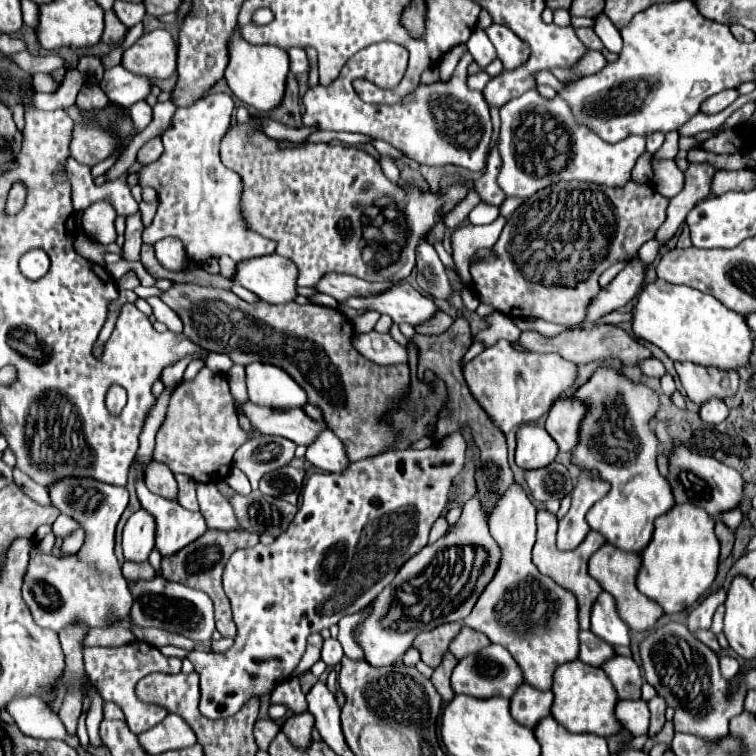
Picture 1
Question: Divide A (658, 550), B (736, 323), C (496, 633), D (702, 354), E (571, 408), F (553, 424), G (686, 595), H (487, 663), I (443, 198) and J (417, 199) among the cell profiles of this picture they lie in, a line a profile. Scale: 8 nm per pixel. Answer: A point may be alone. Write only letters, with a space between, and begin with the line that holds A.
A G
B D
C
E F
H
I J

